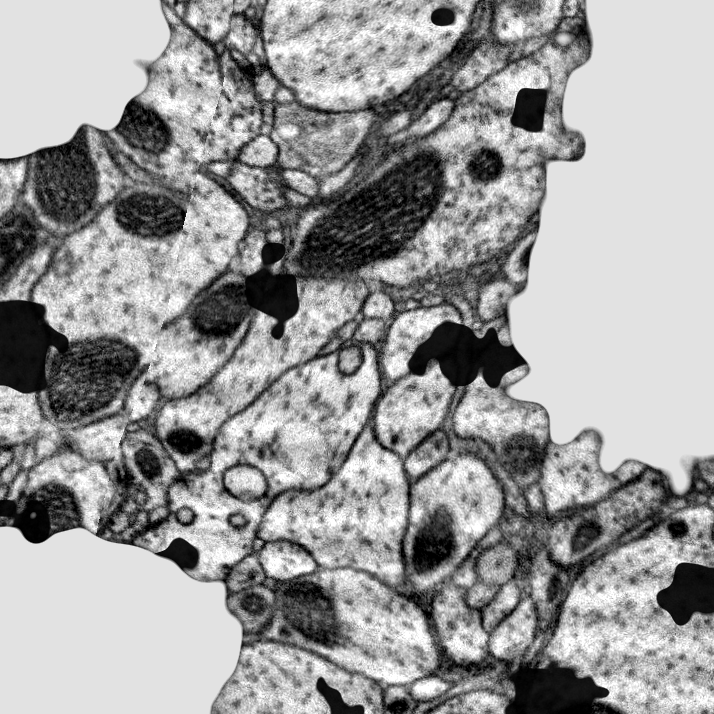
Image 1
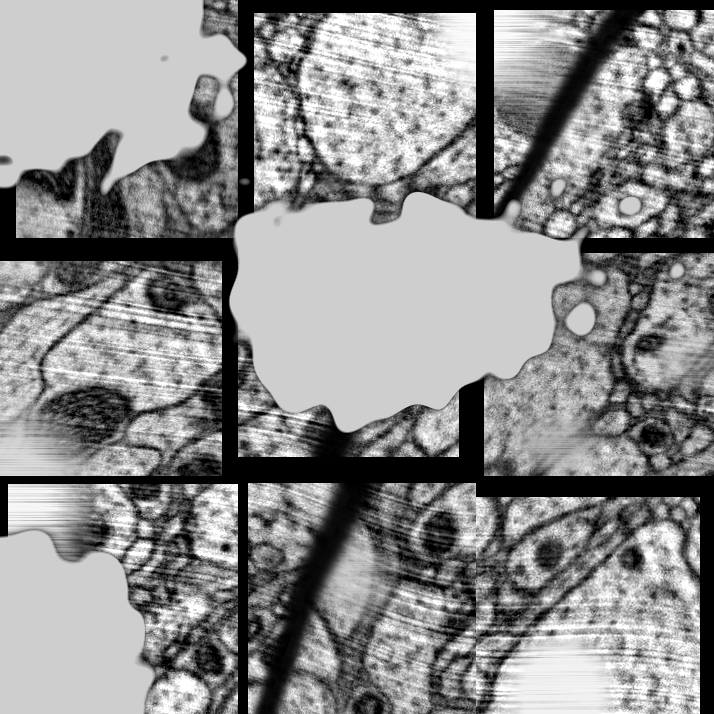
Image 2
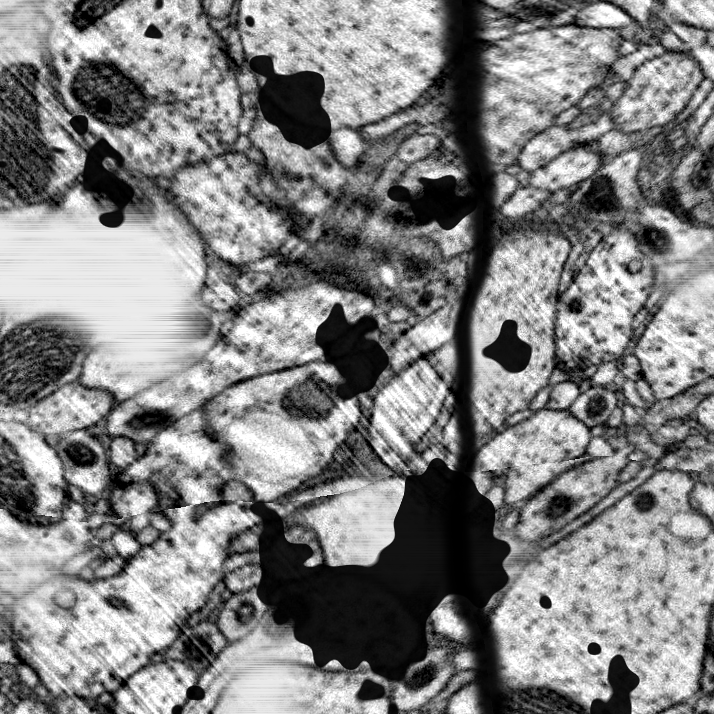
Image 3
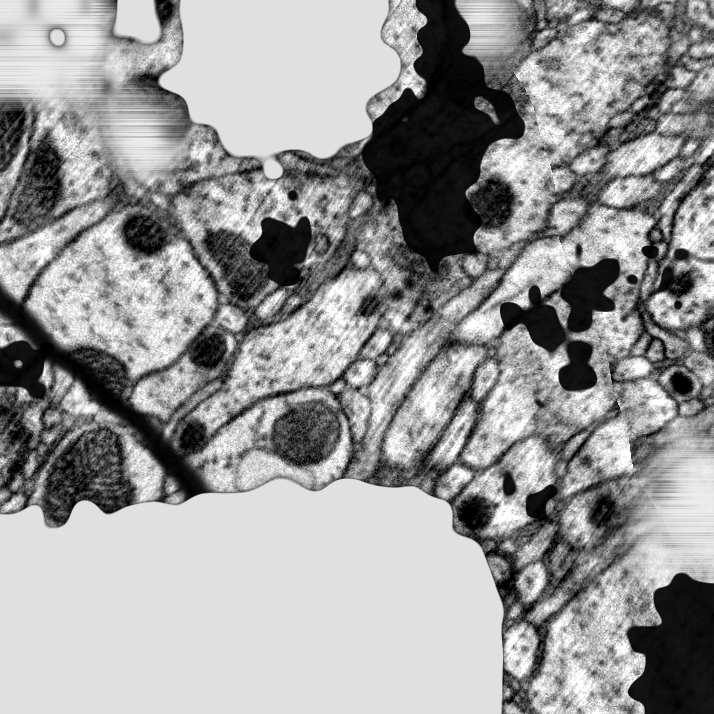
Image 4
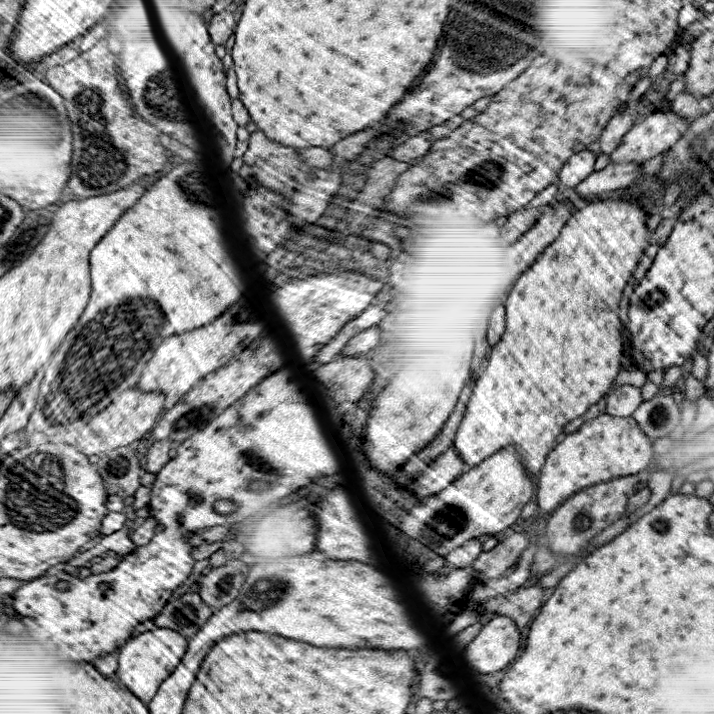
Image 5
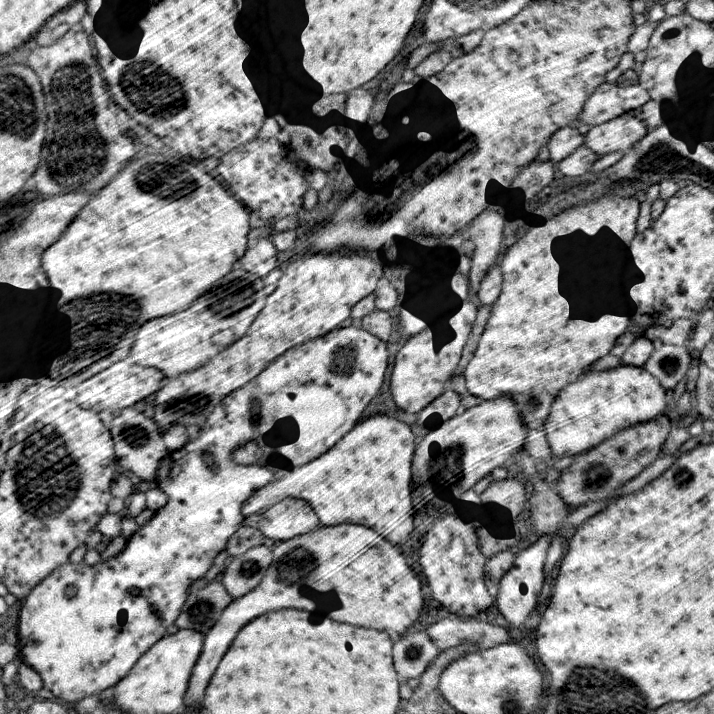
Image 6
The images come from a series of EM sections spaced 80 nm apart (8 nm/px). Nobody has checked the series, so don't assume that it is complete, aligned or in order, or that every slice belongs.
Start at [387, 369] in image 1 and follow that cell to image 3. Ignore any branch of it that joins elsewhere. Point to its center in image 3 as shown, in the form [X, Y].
[431, 333]

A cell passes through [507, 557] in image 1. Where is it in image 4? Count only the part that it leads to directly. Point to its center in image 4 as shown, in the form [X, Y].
[540, 543]

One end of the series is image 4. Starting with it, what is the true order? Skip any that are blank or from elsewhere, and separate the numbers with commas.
4, 2, 5, 3, 6, 1

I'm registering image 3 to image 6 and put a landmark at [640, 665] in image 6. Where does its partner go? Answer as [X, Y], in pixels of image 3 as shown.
[579, 686]

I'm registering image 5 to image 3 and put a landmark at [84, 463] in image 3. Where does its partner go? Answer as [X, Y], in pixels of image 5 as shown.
[122, 477]

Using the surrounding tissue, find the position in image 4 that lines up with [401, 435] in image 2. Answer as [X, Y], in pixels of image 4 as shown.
[440, 465]

